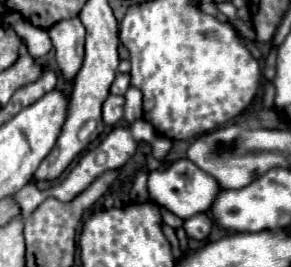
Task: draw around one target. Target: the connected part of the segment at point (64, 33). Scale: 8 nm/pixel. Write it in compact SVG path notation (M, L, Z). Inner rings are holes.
M78 17L52 25L50 39L56 49L56 61L64 81L72 81L84 61L84 25Z

